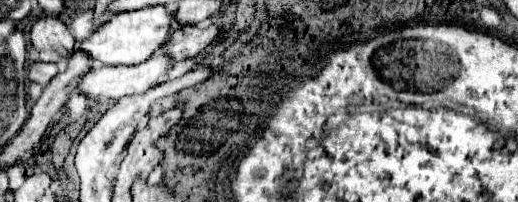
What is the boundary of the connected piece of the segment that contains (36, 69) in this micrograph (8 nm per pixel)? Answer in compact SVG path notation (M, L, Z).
M36 61L36 63L30 65L30 71L28 71L28 79L34 81L34 83L40 83L42 87L46 87L56 75L58 75L58 65L56 63Z

